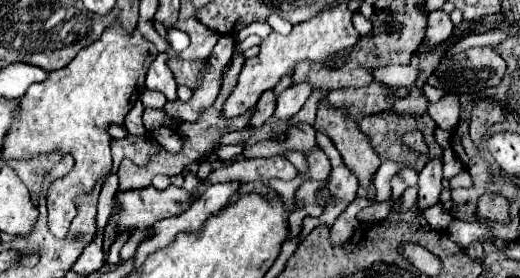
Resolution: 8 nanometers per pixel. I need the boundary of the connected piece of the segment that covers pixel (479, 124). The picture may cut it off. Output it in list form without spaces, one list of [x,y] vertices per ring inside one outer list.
[[[480,99],[470,113],[470,137],[478,145],[490,125],[504,121],[504,113],[496,101]]]

